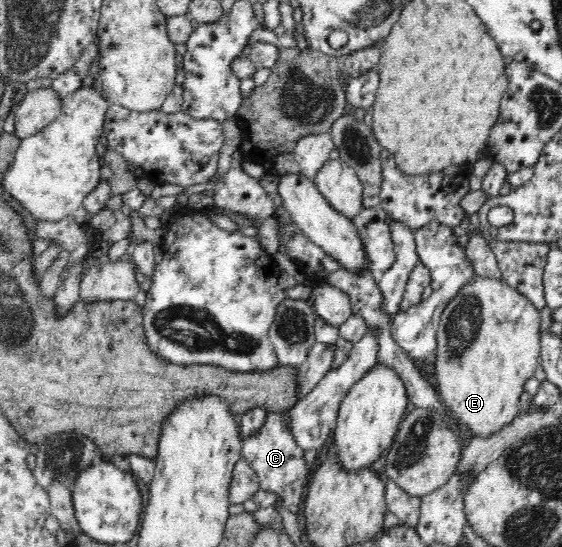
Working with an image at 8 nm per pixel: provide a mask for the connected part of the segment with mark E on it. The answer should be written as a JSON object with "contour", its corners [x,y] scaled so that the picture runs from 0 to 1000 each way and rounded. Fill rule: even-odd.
{"contour":[[[847,503],[836,516],[829,517],[827,525],[810,539],[810,547],[792,561],[778,603],[778,634],[774,649],[770,649],[770,665],[774,684],[778,687],[779,713],[785,720],[790,742],[797,750],[799,759],[810,768],[815,777],[829,786],[833,799],[867,801],[879,792],[891,788],[902,775],[907,775],[920,759],[923,759],[925,735],[923,726],[932,715],[934,698],[945,691],[954,676],[963,671],[961,662],[961,612],[963,612],[963,574],[957,563],[934,541],[929,539],[920,528],[906,525],[895,508],[859,508]]]}

